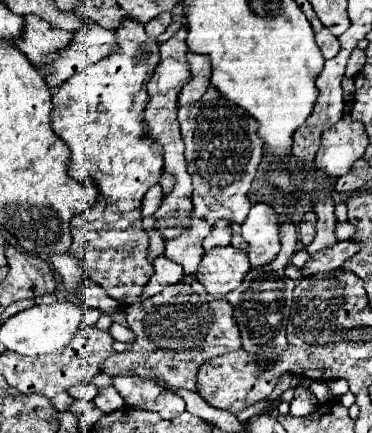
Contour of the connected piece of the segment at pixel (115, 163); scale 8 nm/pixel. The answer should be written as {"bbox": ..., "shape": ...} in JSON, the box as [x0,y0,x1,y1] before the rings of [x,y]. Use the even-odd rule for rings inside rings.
{"bbox":[52,17,164,305],"shape":[[[124,17],[124,21],[114,29],[118,35],[118,51],[106,59],[86,67],[82,73],[70,77],[58,87],[52,97],[52,129],[62,137],[62,141],[72,151],[70,175],[84,183],[94,183],[98,187],[98,201],[94,207],[86,209],[82,215],[70,221],[72,247],[70,253],[86,263],[86,277],[106,289],[108,297],[120,301],[122,305],[138,303],[142,297],[142,287],[154,275],[154,267],[146,257],[148,237],[142,229],[142,199],[146,191],[160,181],[164,169],[164,155],[160,143],[156,143],[146,127],[144,109],[148,105],[146,83],[160,61],[156,37],[146,35],[144,25],[134,17]]]}

